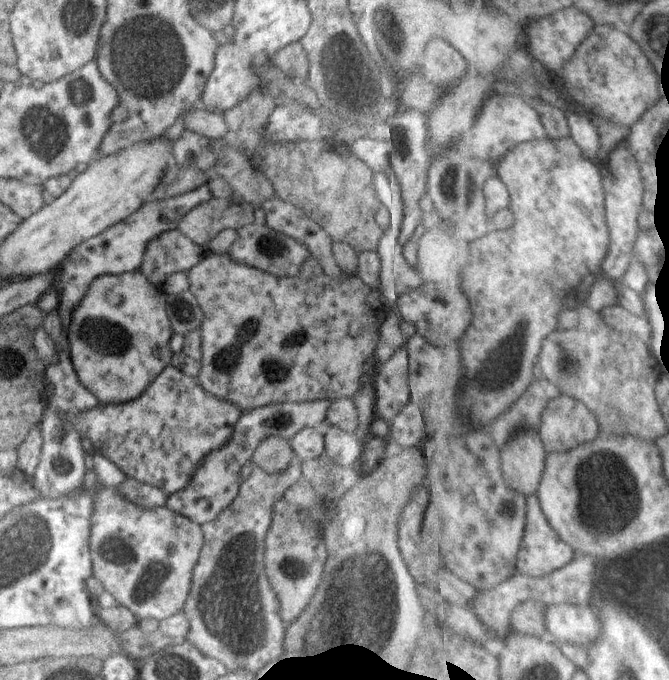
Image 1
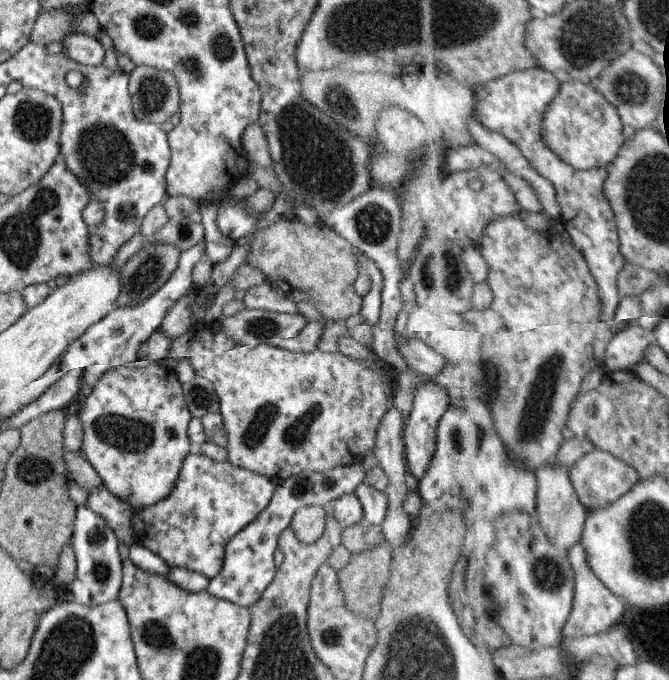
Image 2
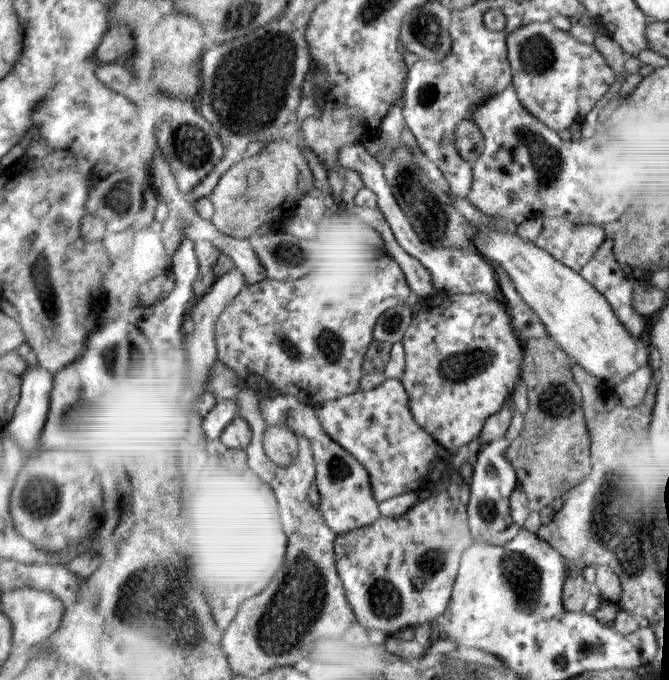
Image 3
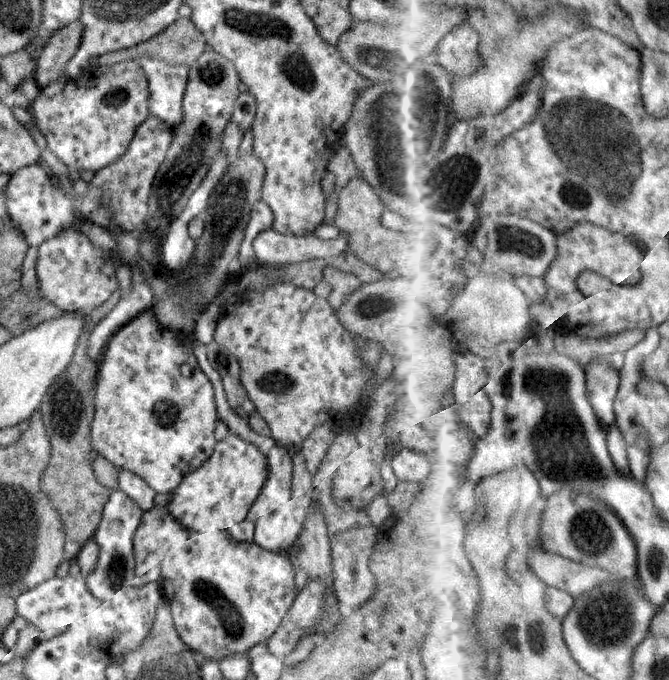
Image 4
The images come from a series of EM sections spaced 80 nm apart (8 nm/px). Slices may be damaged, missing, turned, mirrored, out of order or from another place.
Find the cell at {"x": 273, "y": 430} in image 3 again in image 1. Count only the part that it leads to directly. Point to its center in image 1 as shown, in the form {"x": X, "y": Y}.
{"x": 272, "y": 455}

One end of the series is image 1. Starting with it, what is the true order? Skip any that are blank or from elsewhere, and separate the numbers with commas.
1, 2, 3, 4

